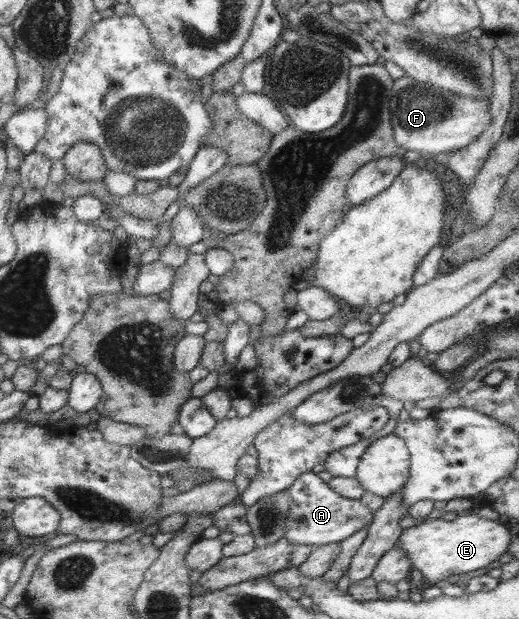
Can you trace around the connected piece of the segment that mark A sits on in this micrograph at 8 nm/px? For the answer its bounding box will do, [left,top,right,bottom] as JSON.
[283,471,373,548]

